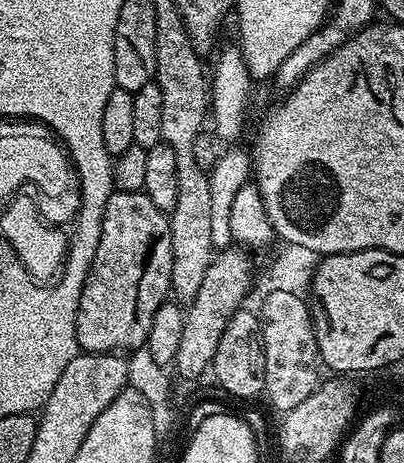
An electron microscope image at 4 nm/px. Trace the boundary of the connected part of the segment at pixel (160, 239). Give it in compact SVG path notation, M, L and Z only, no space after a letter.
M112 190L107 198L107 204L103 210L103 220L101 221L101 237L97 241L97 253L93 257L91 268L88 271L87 280L83 283L81 297L79 298L79 308L75 314L75 332L79 342L79 350L83 353L128 353L134 347L142 348L149 337L149 325L153 325L153 313L161 304L168 302L171 289L171 270L173 269L173 237L171 236L171 220L168 212L157 209L146 191L120 191Z

